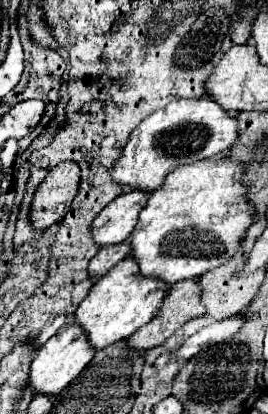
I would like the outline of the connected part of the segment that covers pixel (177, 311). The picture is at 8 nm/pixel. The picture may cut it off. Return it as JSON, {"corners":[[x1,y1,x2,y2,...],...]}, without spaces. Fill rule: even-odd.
{"corners":[[181,280,169,290,159,316,155,316,147,326,139,328,129,336,129,346,141,352,161,346,167,338,175,334,185,322,205,314,201,302,201,286,197,280]]}

